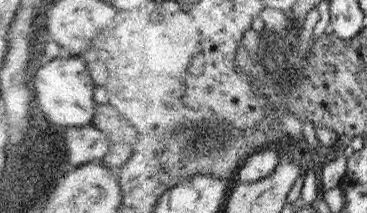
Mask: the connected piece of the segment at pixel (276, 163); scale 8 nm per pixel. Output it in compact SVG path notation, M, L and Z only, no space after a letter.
M275 149L261 151L245 159L238 168L235 181L253 183L275 173L281 164L281 155Z

